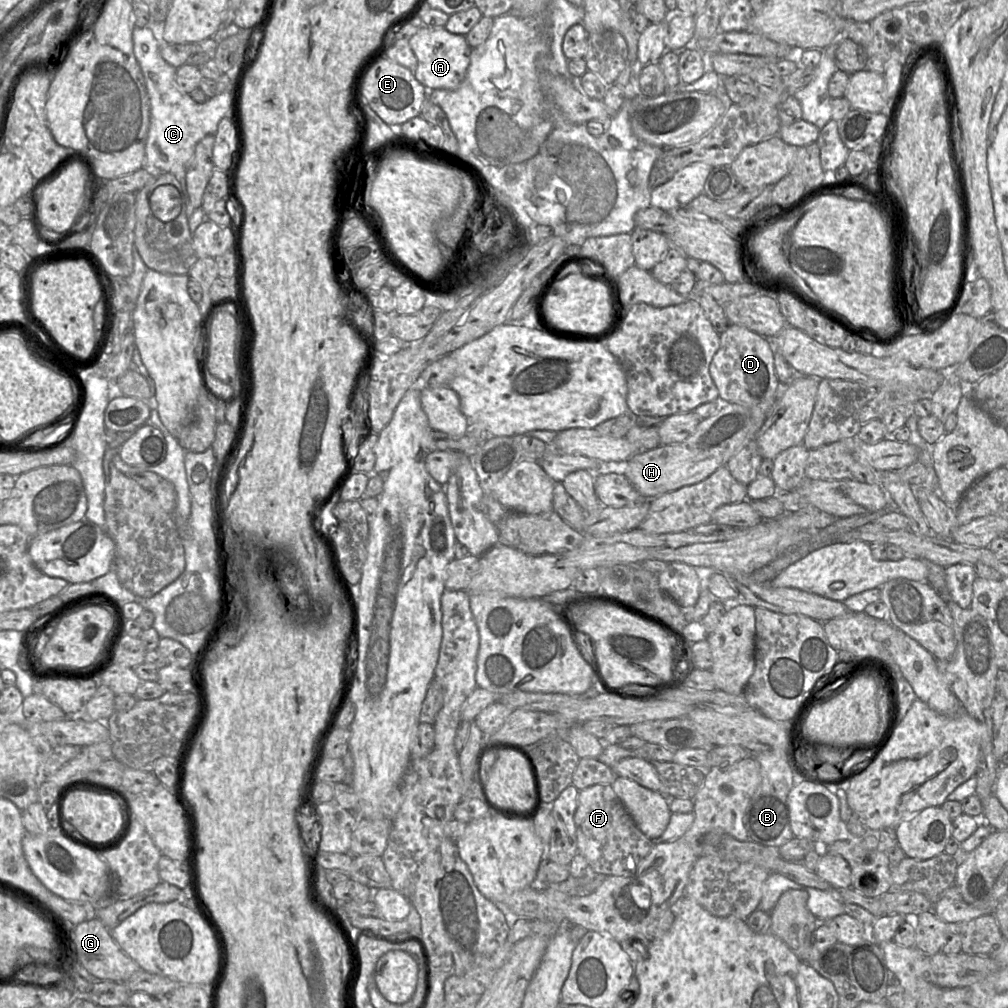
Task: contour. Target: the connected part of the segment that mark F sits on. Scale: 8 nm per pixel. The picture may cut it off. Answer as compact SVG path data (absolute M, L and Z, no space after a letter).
M596 784L579 791L574 822L578 853L583 855L596 874L632 874L654 844L636 826L610 784Z

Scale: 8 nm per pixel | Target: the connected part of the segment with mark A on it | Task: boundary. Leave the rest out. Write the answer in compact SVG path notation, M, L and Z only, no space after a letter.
M422 26L409 43L418 62L414 75L427 90L456 90L460 86L470 65L472 49L464 35L450 33L445 27Z

